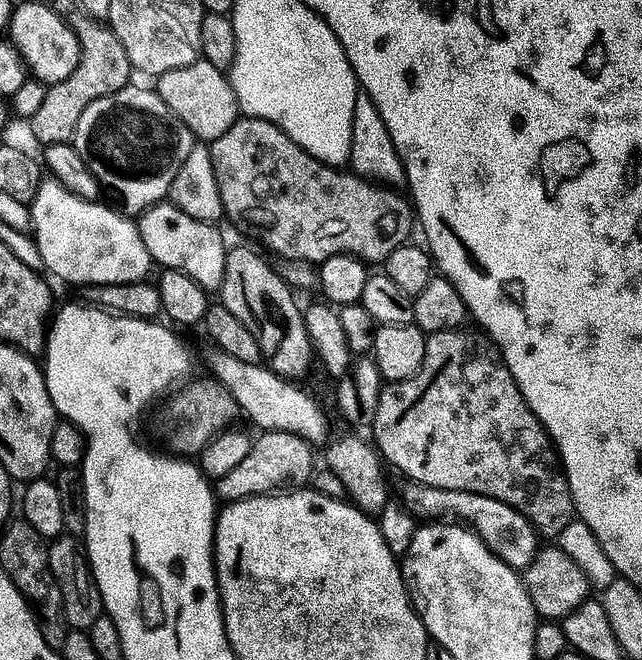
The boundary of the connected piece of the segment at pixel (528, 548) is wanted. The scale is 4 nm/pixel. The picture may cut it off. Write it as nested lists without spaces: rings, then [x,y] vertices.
[[[408,484],[401,490],[399,499],[409,515],[420,522],[459,522],[467,525],[484,540],[488,547],[504,563],[517,570],[529,568],[540,553],[542,537],[532,523],[514,506],[498,502],[498,498],[486,498],[482,494],[442,490],[428,484]]]

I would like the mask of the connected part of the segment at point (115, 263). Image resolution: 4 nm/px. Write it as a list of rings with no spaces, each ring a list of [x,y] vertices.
[[[55,178],[43,181],[30,211],[31,231],[42,261],[58,279],[93,288],[139,284],[149,279],[148,271],[154,268],[154,261],[143,244],[139,227],[123,211],[115,212],[104,202],[78,198]]]

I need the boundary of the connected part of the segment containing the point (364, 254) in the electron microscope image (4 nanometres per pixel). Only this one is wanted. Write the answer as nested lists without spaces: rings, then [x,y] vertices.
[[[241,118],[222,138],[211,141],[210,147],[200,142],[190,150],[186,162],[182,162],[182,170],[178,170],[178,178],[174,178],[170,203],[200,223],[219,225],[225,212],[232,220],[259,228],[264,236],[270,232],[296,236],[296,232],[300,232],[300,256],[324,256],[324,252],[332,252],[333,239],[324,228],[340,228],[340,248],[344,248],[341,256],[356,256],[369,266],[383,266],[394,250],[413,239],[413,205],[407,195],[399,196],[391,190],[391,187],[377,186],[371,179],[357,176],[352,170],[323,164],[302,150],[290,134],[270,122]]]

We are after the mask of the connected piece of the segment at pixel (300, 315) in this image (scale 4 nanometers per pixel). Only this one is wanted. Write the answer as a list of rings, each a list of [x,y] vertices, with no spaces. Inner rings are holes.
[[[233,247],[229,251],[225,278],[218,291],[219,303],[224,304],[226,310],[230,310],[230,314],[234,314],[234,318],[238,318],[238,322],[242,322],[242,326],[246,326],[250,334],[254,334],[254,338],[258,338],[260,354],[267,367],[277,372],[283,380],[300,382],[310,370],[310,360],[313,361],[314,351],[307,331],[305,313],[296,305],[295,295],[297,293],[294,288],[284,280],[281,273],[276,268],[272,269],[254,249]]]

